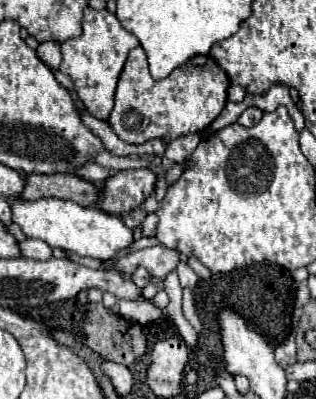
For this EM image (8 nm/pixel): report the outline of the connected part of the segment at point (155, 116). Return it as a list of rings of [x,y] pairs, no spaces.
[[[138,46],[128,54],[120,74],[110,126],[128,144],[144,144],[152,138],[164,138],[170,142],[190,132],[202,132],[224,110],[228,86],[230,80],[226,72],[210,56],[190,58],[188,64],[176,68],[168,78],[154,80],[148,72],[144,48]]]

